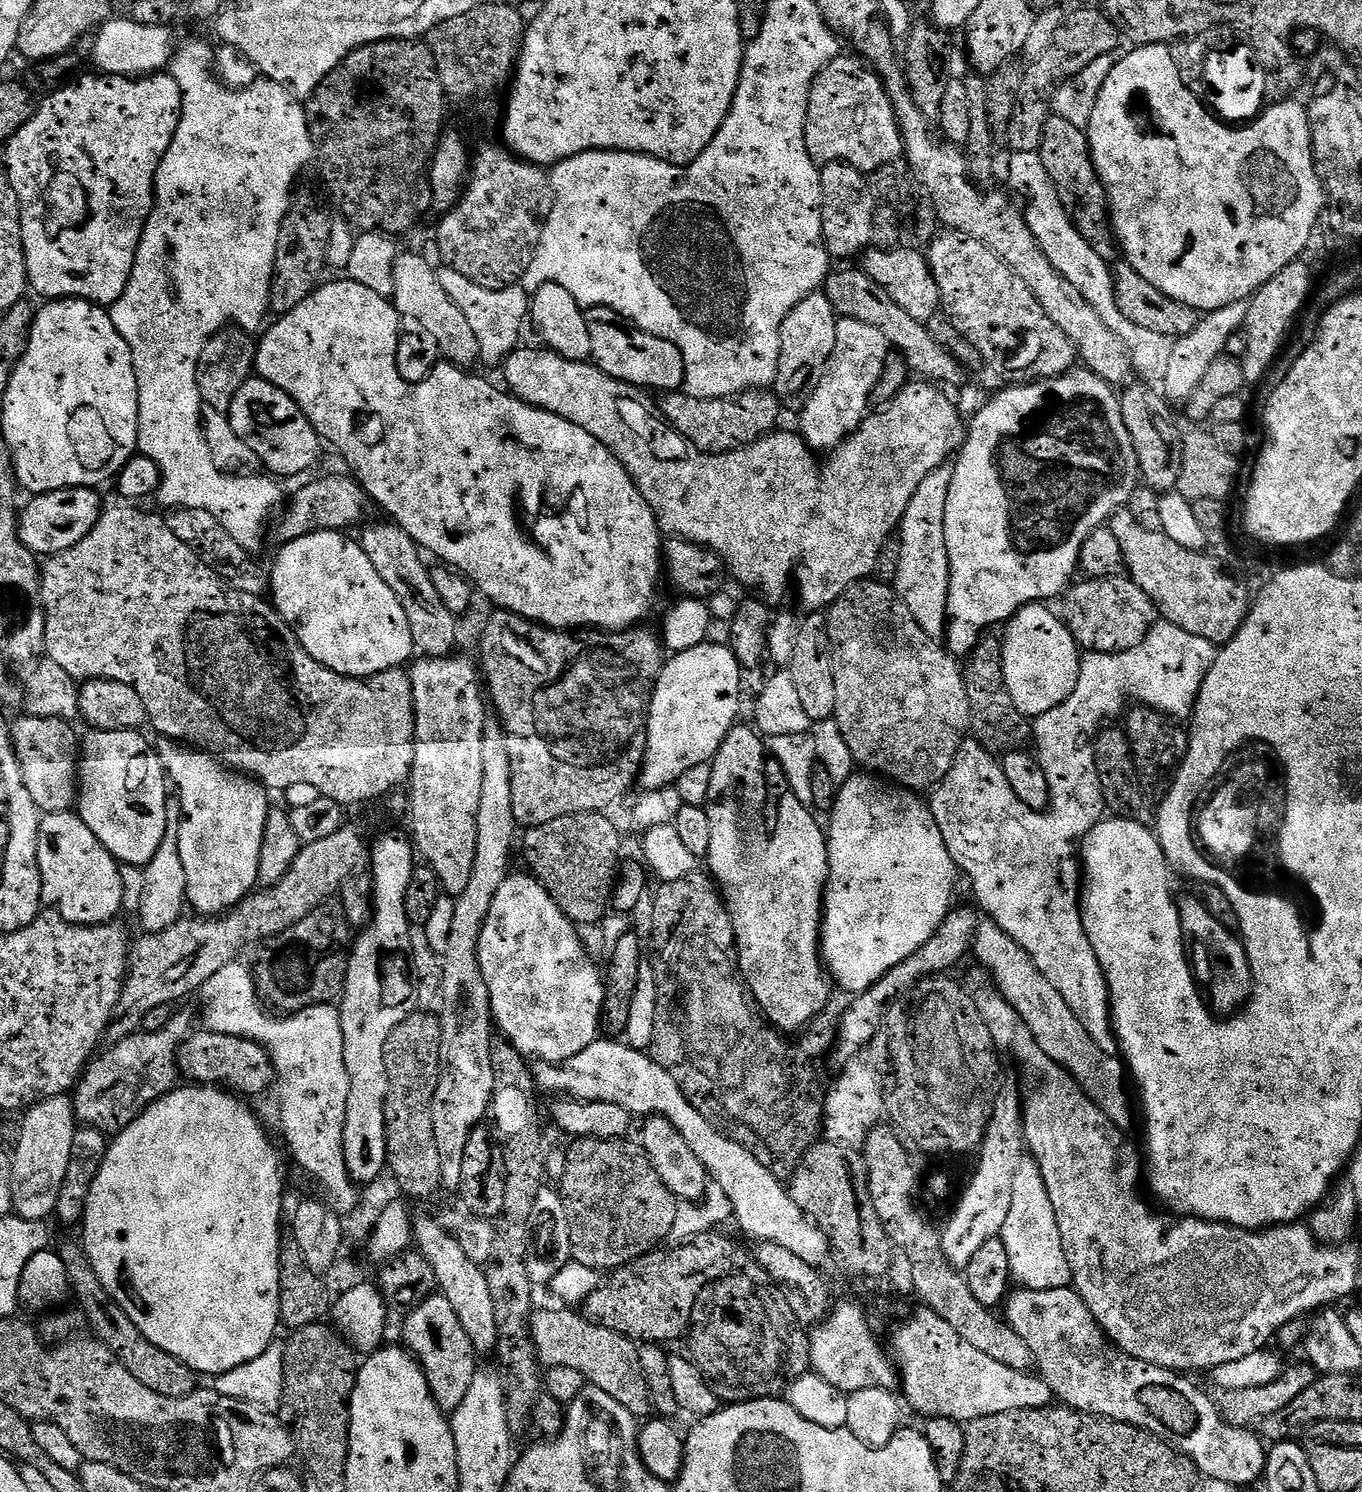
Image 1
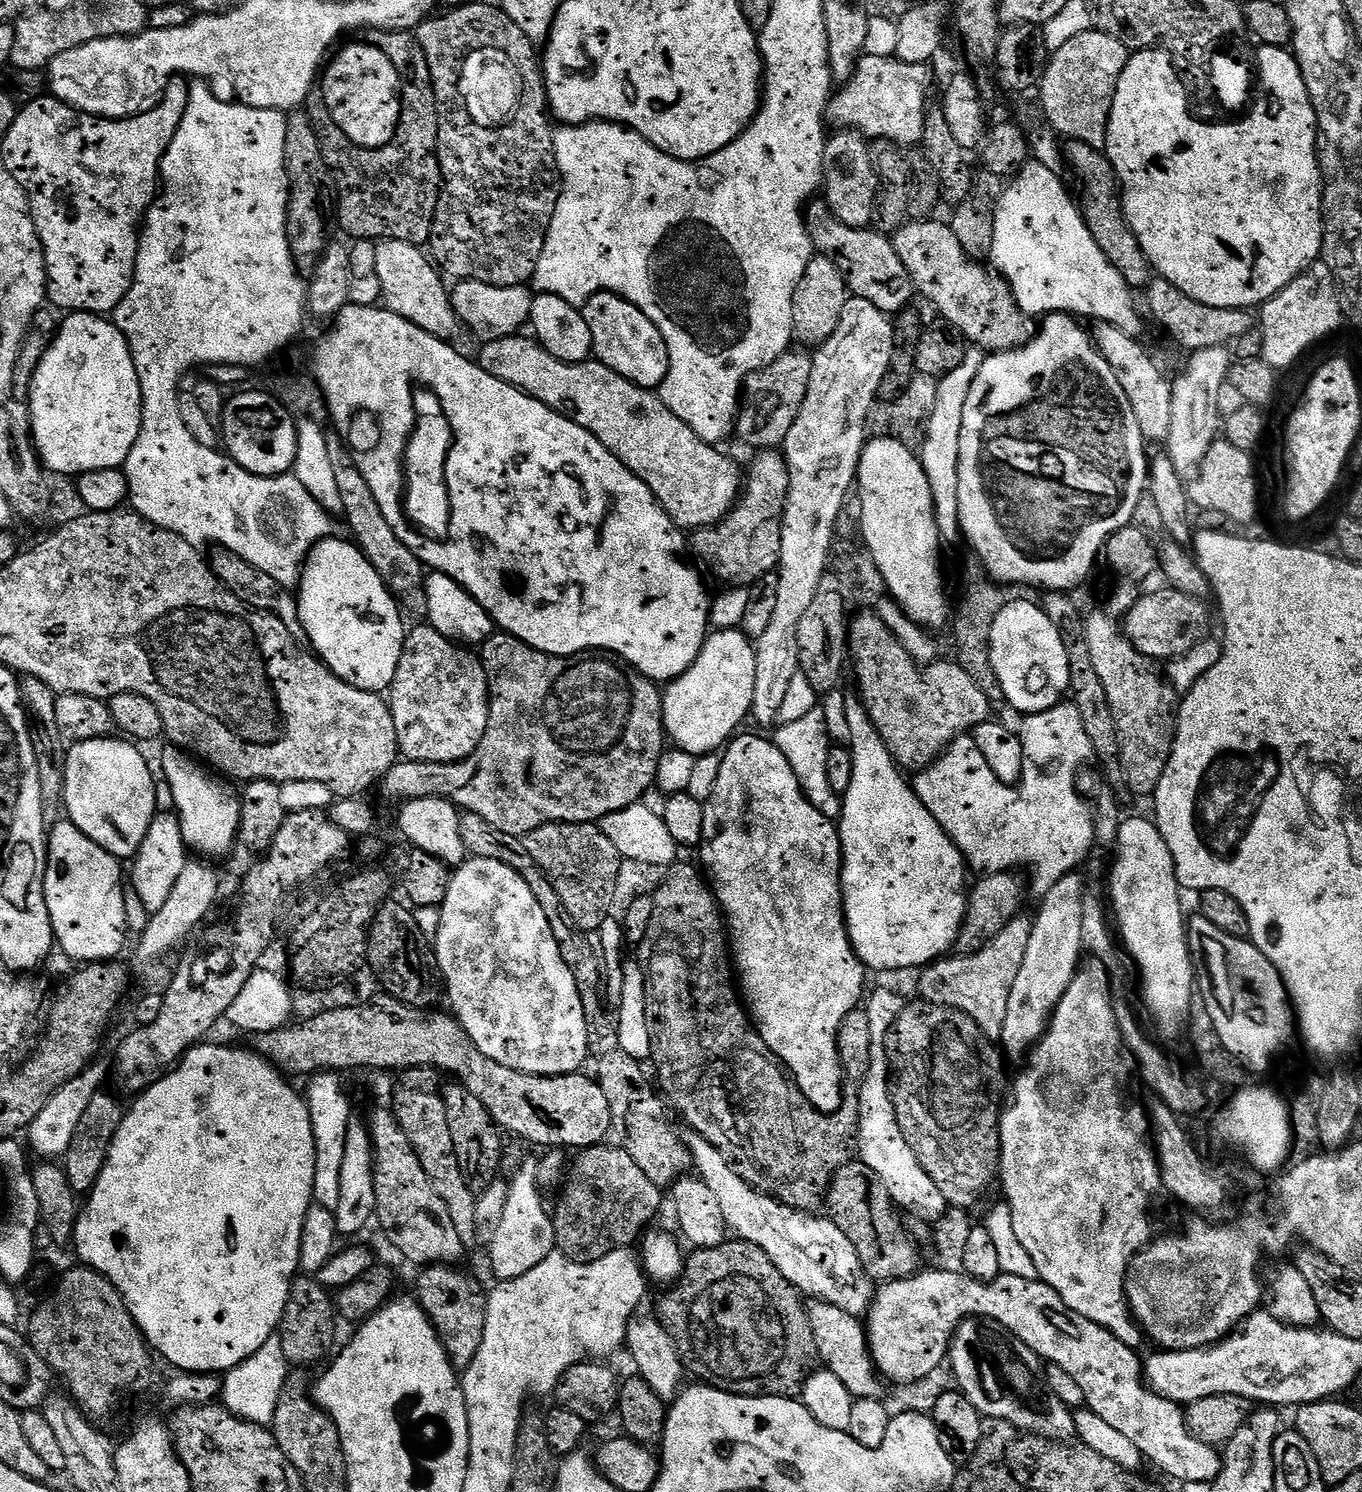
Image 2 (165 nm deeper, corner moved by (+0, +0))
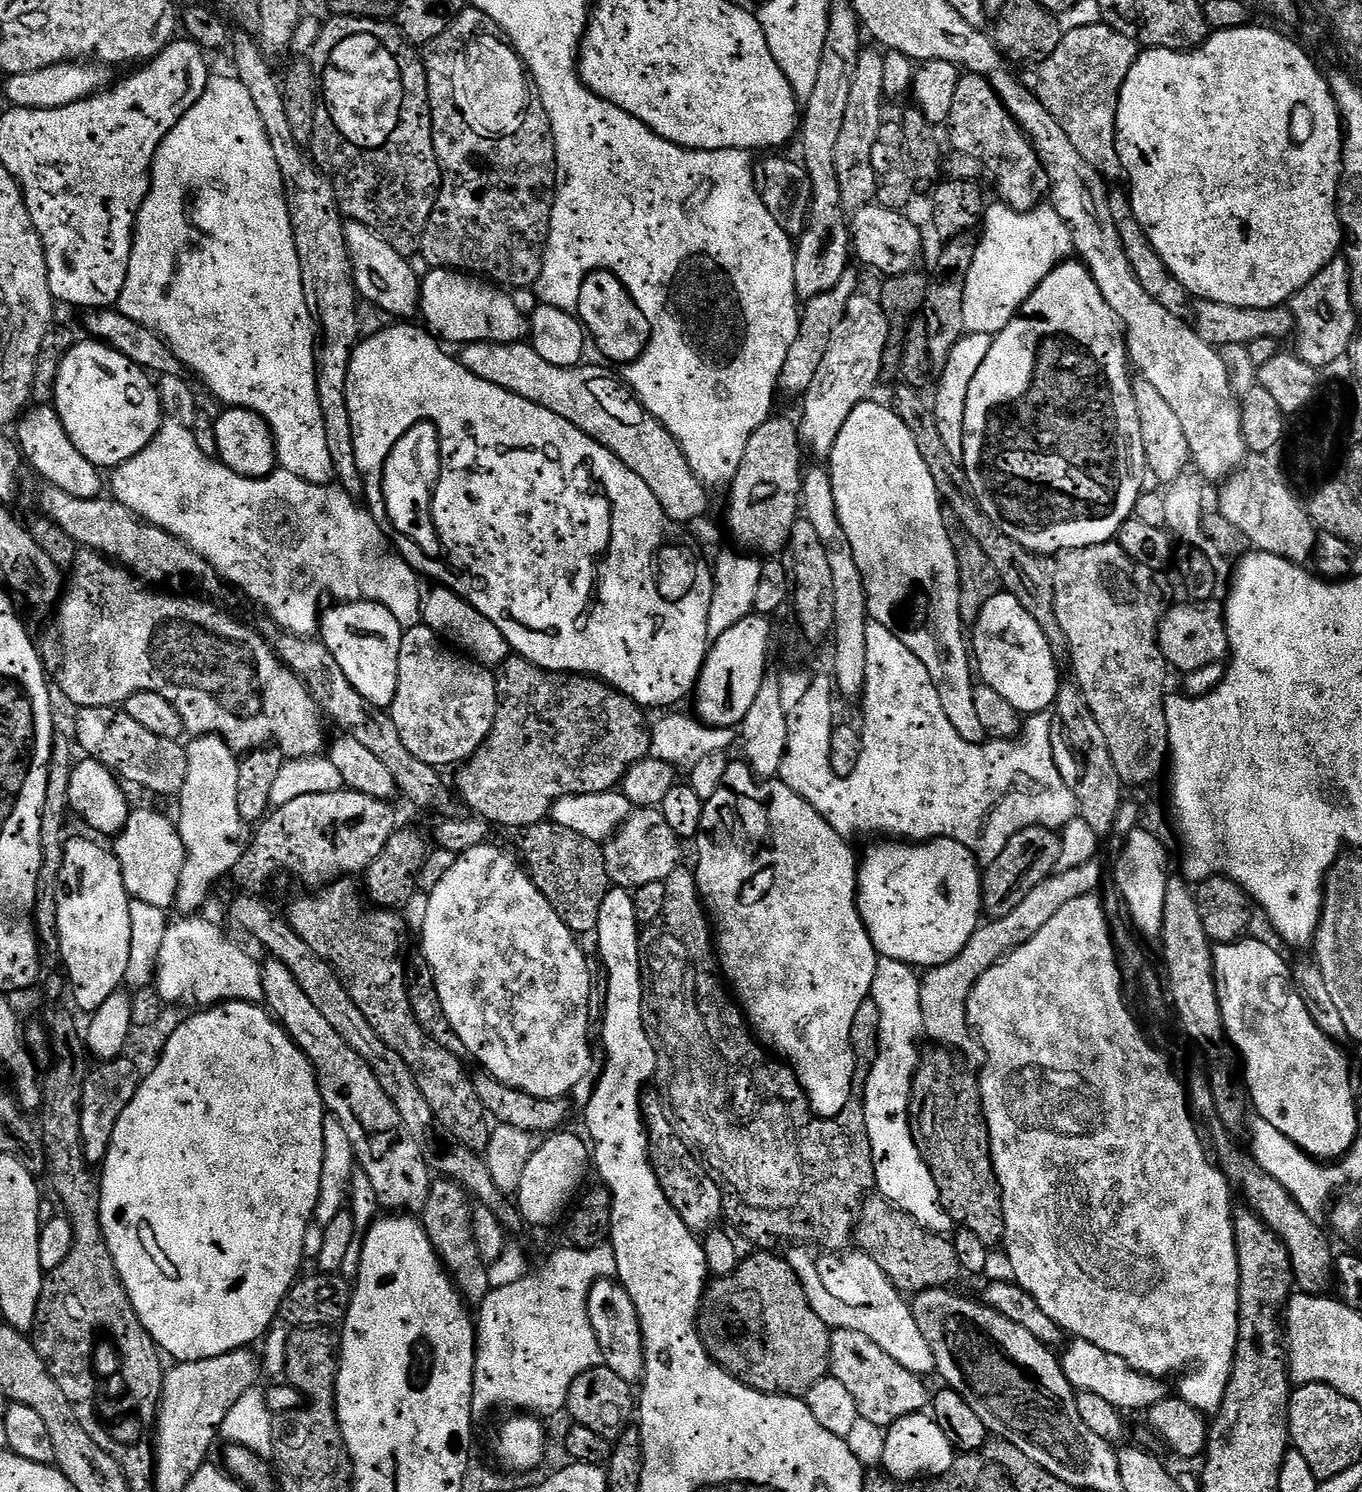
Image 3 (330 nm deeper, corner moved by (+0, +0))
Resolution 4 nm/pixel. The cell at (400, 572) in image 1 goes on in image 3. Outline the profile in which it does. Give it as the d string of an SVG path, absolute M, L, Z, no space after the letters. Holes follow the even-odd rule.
M233 31L230 36L230 53L237 80L250 90L250 98L258 109L258 116L266 126L266 136L270 138L270 148L274 150L274 158L278 158L278 168L284 179L284 193L288 199L288 209L294 230L294 242L300 259L302 270L302 286L306 294L306 306L314 317L316 325L316 385L318 386L318 406L322 406L322 426L326 426L326 447L330 450L330 459L334 462L335 479L339 487L354 496L359 497L364 490L364 479L358 470L358 458L354 454L354 430L350 426L350 410L346 406L346 374L350 370L352 350L361 339L360 316L356 313L356 279L352 273L352 258L344 226L345 217L340 213L340 203L336 197L334 186L328 177L316 167L315 160L306 151L305 145L298 143L294 138L292 127L289 127L288 115L285 113L283 90L281 81L276 80L272 73L269 59L261 51L257 37L250 32Z

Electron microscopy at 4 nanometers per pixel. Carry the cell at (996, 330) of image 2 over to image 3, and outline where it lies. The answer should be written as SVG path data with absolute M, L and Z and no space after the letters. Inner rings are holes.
M875 202L862 206L850 216L850 239L855 259L887 278L911 273L920 260L924 240L920 228L903 211L884 208Z

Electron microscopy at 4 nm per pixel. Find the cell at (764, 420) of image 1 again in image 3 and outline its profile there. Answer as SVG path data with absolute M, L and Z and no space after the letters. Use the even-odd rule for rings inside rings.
M849 270L846 274L842 274L838 286L806 301L800 314L798 338L794 338L794 346L790 346L790 354L786 354L786 362L782 362L782 375L778 385L781 393L789 392L790 395L800 398L808 391L810 382L814 382L814 374L818 374L818 366L822 366L822 358L826 358L830 338L838 322L842 322L846 314L846 306L850 306L850 298L854 298L860 291L859 278L855 276L855 271Z

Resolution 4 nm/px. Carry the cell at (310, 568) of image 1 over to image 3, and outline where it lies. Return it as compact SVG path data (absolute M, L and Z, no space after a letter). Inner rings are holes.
M359 600L357 604L340 602L332 607L336 608L329 612L327 609L320 622L319 635L324 644L362 698L379 708L391 709L398 690L399 648L404 636L400 623L386 606L368 600Z

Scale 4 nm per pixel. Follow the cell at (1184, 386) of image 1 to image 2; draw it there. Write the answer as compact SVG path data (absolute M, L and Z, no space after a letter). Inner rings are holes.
M1227 347L1198 350L1191 353L1187 358L1189 359L1188 369L1180 377L1175 377L1172 386L1174 419L1170 422L1170 434L1166 441L1166 453L1184 482L1191 481L1192 477L1195 476L1206 458L1206 450L1210 450L1212 443L1221 435L1222 417L1218 410L1218 390L1222 390L1222 386L1229 383L1234 363L1233 353Z

